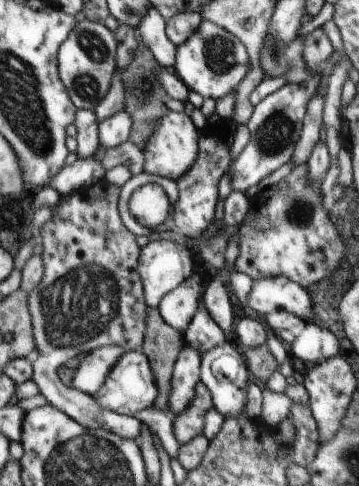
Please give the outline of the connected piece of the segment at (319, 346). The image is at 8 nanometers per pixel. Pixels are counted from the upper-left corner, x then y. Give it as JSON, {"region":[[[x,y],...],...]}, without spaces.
{"region":[[[305,322],[304,327],[296,333],[296,340],[292,342],[292,356],[308,365],[333,358],[339,354],[339,350],[336,336],[328,328],[312,322]]]}

